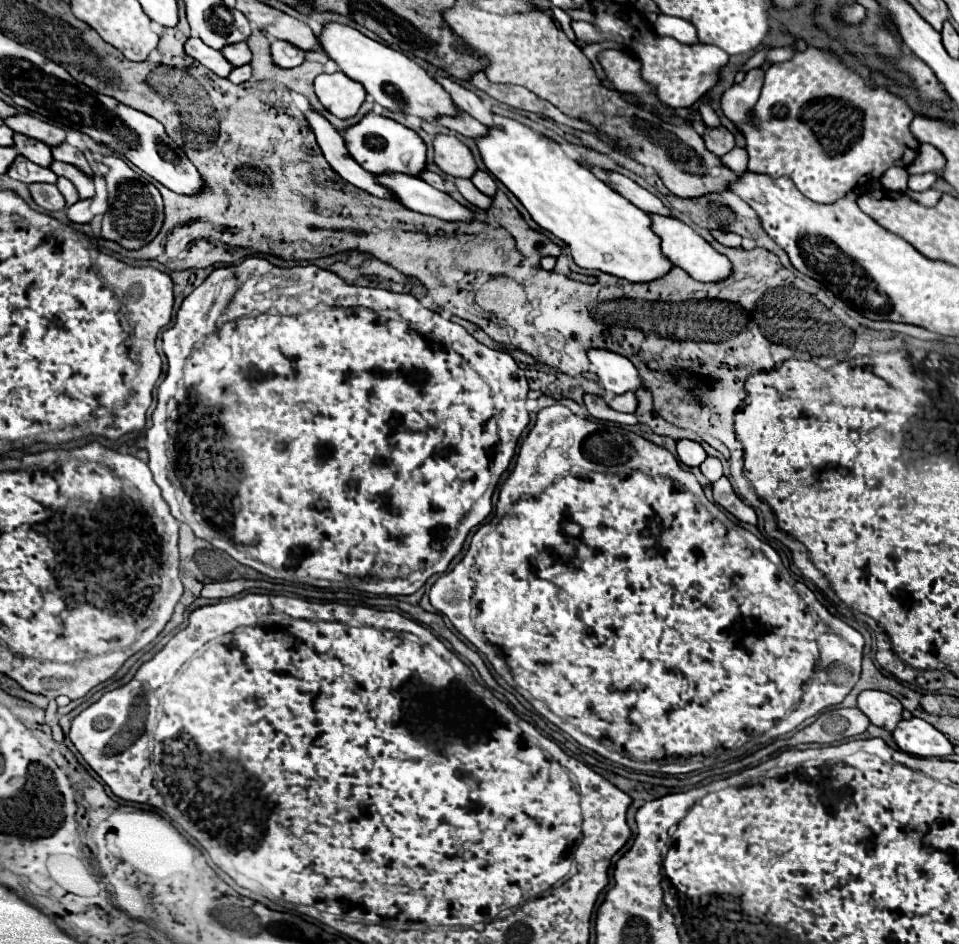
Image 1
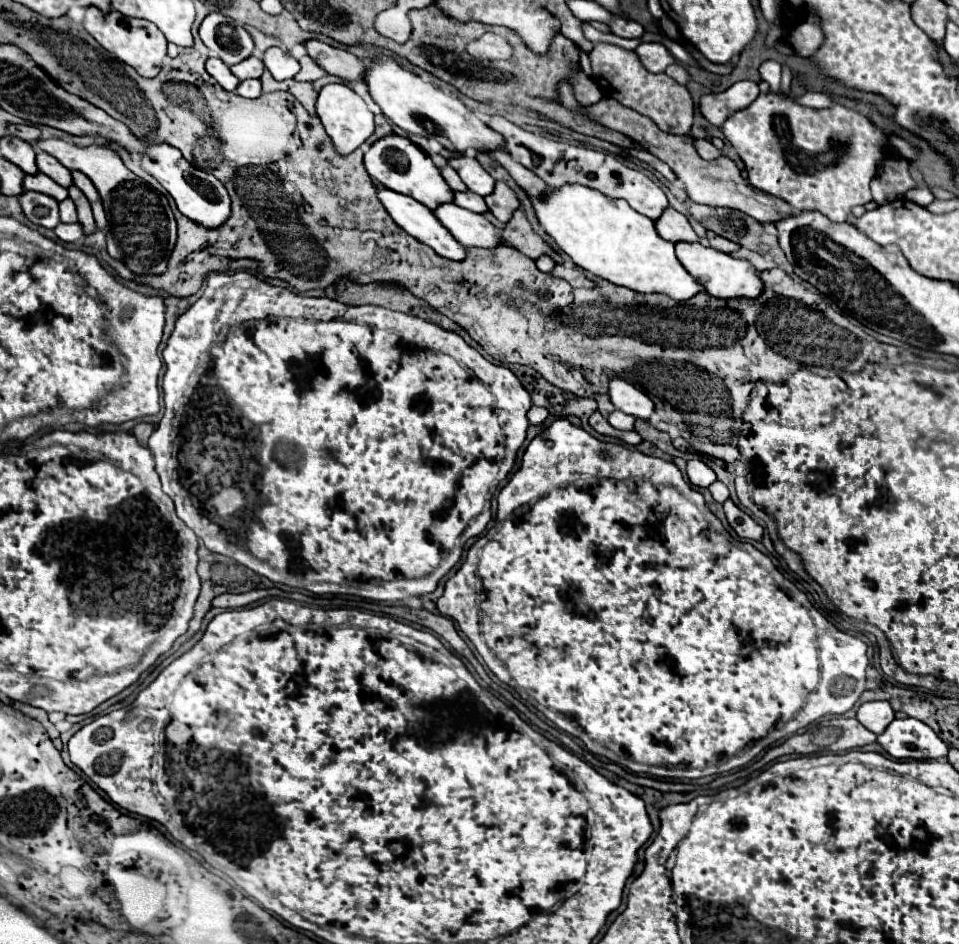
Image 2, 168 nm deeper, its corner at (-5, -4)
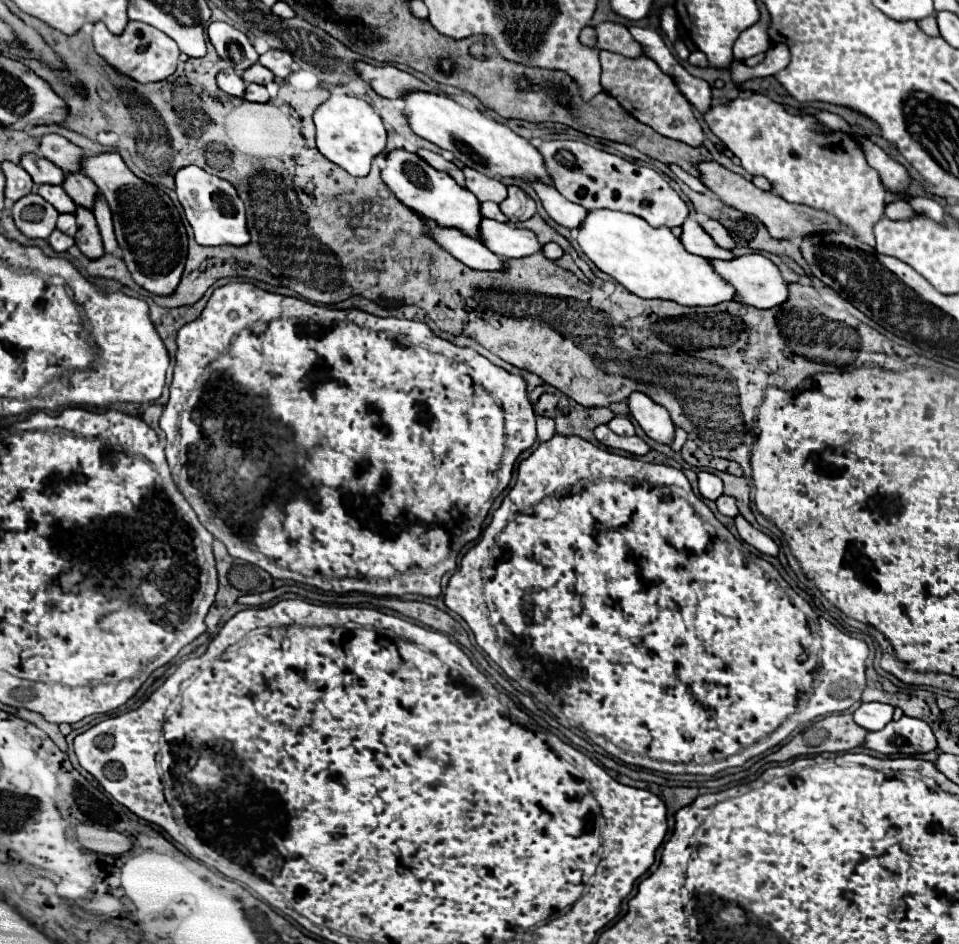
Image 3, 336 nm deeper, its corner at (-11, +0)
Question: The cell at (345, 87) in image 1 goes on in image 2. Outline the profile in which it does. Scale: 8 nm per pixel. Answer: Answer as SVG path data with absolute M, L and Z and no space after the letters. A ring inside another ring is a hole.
M342 82L326 84L320 90L316 100L316 112L340 154L348 154L356 150L374 132L374 114L368 110L368 104L352 88L348 88Z

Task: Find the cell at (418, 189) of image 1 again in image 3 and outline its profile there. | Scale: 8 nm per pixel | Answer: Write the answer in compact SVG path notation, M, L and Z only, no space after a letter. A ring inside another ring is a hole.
M484 218L480 224L480 240L498 256L504 258L524 258L542 250L536 234L514 224L502 224Z

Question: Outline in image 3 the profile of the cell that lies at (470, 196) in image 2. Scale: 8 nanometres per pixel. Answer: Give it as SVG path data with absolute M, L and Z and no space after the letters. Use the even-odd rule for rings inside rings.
M484 202L482 204L482 214L490 220L496 220L496 222L508 222L508 218L502 214L500 206L498 204L492 204L492 202Z

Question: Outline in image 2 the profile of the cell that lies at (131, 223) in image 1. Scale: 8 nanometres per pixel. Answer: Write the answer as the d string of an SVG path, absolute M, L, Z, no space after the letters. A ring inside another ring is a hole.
M42 138L34 142L36 150L44 150L70 170L84 172L100 192L108 216L108 254L122 260L136 274L160 274L166 270L168 256L176 244L176 222L164 194L142 182L130 172L120 156L108 146L80 148L58 138Z

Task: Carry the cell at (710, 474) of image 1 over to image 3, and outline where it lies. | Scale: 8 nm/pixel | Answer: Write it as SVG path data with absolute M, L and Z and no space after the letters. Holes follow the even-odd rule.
M720 496L720 500L716 500L716 506L720 510L720 514L728 516L728 518L736 518L738 516L738 506L736 500L730 496Z

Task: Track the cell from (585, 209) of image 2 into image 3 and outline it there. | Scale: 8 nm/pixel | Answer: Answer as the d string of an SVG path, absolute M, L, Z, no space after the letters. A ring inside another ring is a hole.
M590 210L584 224L576 232L576 240L584 254L608 276L612 276L618 284L622 284L628 292L636 294L638 298L660 298L660 300L672 300L682 306L716 306L720 302L732 302L736 300L736 290L732 284L728 284L720 274L716 274L710 260L692 256L682 242L672 234L670 228L652 228L646 220L640 220L638 216L624 214L624 212L612 212L612 210Z

